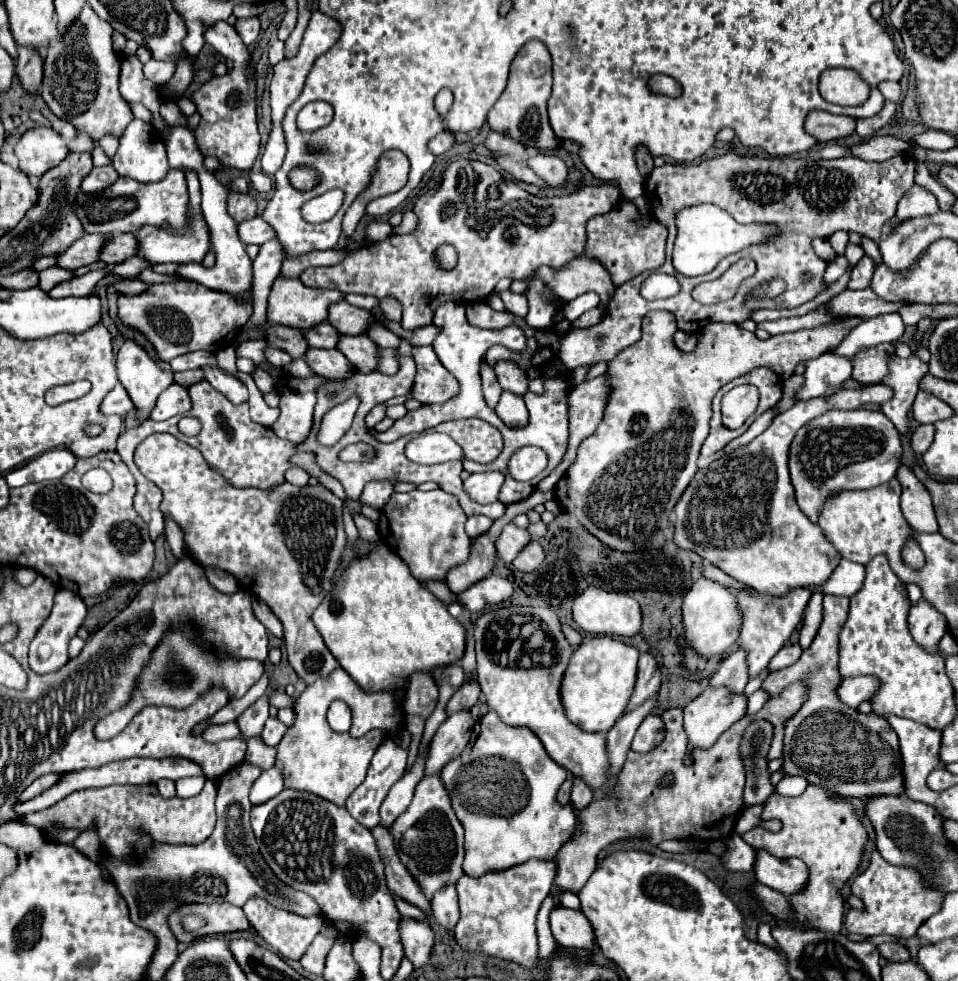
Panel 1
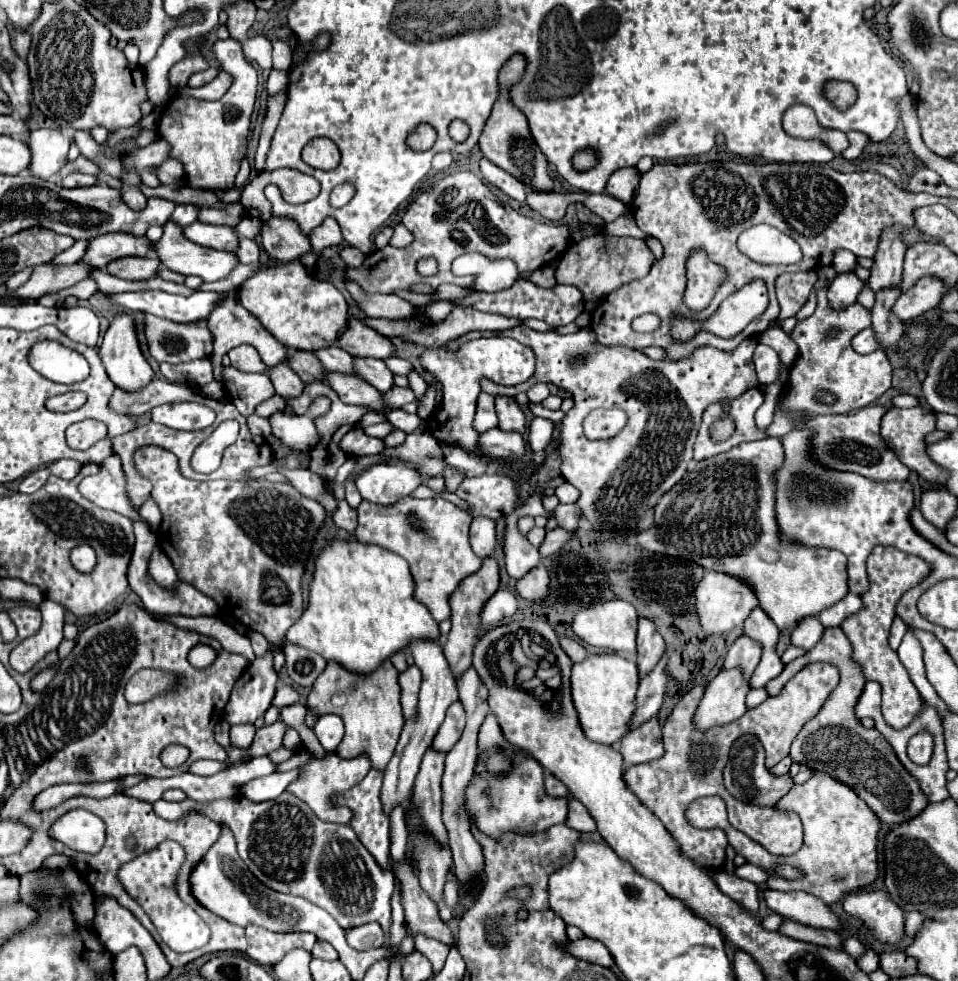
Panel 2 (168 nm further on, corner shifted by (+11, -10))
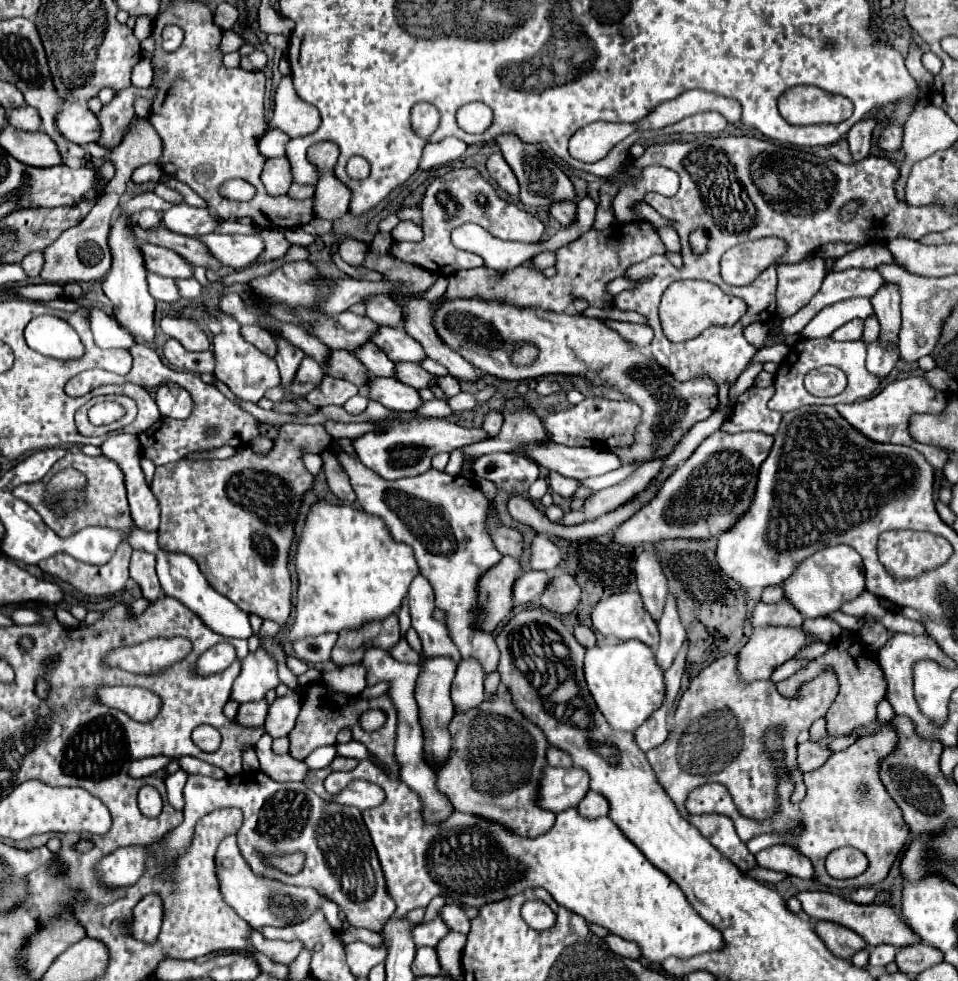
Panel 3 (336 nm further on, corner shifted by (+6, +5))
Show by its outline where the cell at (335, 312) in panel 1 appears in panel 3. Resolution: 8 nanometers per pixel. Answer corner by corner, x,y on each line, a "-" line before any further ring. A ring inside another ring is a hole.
378,326
378,332
370,336
370,340
392,360
404,360
404,362
420,362
426,358
422,346
404,330
404,328
392,328
392,326

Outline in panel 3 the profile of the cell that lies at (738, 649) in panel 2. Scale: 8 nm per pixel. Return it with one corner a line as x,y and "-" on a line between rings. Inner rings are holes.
782,600
780,604
762,604
758,602
752,610
750,624
752,628
762,628
762,626
784,626
784,628
800,628
804,622
804,616
788,602

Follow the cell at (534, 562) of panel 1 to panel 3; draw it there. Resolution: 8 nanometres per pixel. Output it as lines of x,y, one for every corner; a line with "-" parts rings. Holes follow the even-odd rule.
562,572
562,576
552,576
550,588
546,588
546,592
542,592
540,596
540,604
550,612
558,614
572,612
578,606
578,602
580,602
580,586
568,572

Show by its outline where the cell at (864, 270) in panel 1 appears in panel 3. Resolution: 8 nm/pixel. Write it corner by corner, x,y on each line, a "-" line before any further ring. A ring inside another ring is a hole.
848,268
840,272
830,272
820,292
794,316
784,318
780,322
780,330
784,334
800,334
802,328
826,306
848,300
848,298
870,298
880,288
884,278
878,274
878,270
870,268

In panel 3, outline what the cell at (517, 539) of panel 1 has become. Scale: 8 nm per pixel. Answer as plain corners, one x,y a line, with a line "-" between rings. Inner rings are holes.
536,534
530,542
530,568
532,570
544,570
544,572
552,572
554,568
558,568
562,560
562,554
558,550
558,546
542,536
542,534

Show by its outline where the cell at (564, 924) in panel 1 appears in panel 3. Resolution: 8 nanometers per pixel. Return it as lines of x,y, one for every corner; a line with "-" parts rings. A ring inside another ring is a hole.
608,934
604,936
604,942
606,946
618,954
618,956
624,956
624,958
630,958
630,960
640,960
640,948
634,944
634,942
628,942
624,938
618,938
616,934

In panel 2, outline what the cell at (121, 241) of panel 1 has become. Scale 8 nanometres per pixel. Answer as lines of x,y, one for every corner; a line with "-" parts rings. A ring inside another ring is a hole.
125,257
115,259
107,265
107,271
115,277
129,279
129,281
147,281
151,277
157,277
159,271
159,259
157,257

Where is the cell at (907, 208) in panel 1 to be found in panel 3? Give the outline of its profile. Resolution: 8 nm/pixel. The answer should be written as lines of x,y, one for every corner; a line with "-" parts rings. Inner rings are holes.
884,282
882,288
870,298
874,312
880,320
880,330
882,342
894,342
898,340
898,330
900,330
900,294
896,284

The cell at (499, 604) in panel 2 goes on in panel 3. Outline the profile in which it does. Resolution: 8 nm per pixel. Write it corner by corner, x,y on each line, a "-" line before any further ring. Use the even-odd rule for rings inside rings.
524,572
518,576
514,582
514,604
528,604
536,600
548,584
548,574
546,572

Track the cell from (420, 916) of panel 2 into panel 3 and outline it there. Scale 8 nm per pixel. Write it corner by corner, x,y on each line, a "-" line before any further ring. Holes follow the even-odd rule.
444,904
442,910
438,912
440,918
446,920
446,926
454,932
460,932
460,934
468,934
470,932
470,920
468,916
460,910
460,906
456,904

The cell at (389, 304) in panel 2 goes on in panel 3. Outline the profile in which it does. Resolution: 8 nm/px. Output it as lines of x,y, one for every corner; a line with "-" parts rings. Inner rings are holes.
292,184
290,190
288,190
288,196
294,198
294,200
306,200
306,198
312,198
314,196
314,188
306,188
306,186

